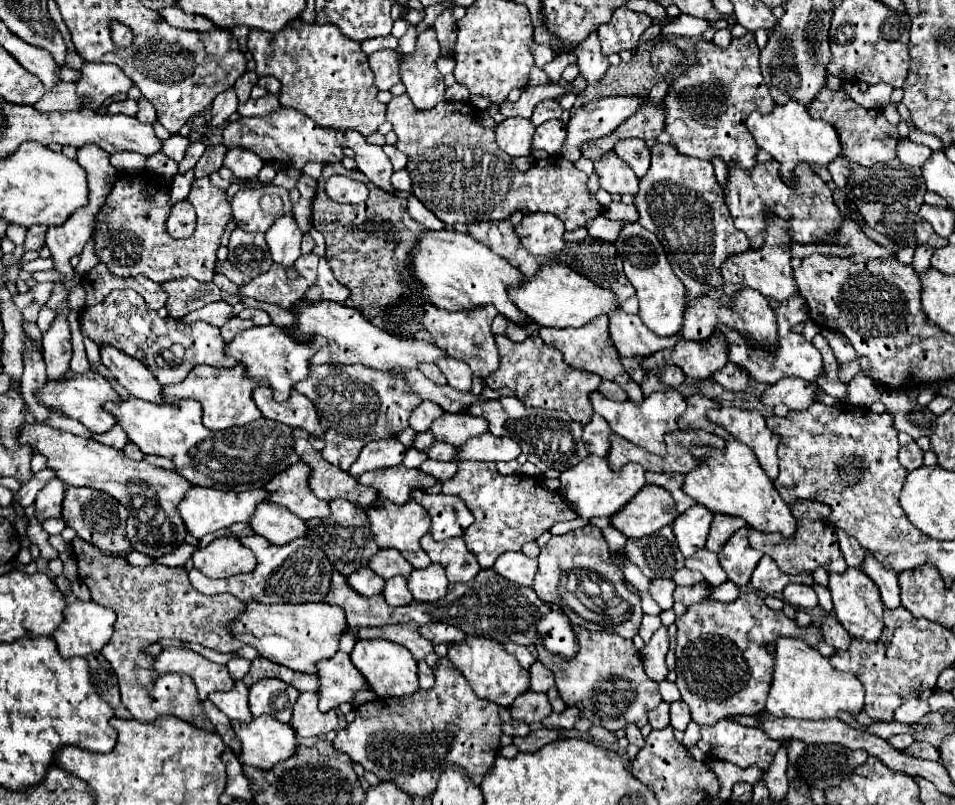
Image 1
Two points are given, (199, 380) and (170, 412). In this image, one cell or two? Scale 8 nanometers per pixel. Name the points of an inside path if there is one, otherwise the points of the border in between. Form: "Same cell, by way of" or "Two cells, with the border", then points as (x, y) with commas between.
Two cells, with the border (165, 402), (175, 402), (175, 400), (183, 398), (192, 398), (199, 401), (202, 406), (202, 423), (212, 431), (244, 426), (261, 419), (263, 416)

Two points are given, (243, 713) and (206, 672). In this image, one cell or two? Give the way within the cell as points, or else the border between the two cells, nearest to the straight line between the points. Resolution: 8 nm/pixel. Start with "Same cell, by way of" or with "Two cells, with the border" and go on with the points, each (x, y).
Two cells, with the border (208, 699), (208, 695), (210, 695), (210, 693), (216, 691), (230, 691), (231, 686), (234, 686), (235, 682)

